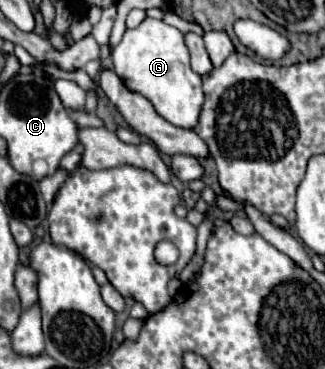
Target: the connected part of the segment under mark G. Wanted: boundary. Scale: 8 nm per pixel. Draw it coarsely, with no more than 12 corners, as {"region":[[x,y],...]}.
{"region":[[145,18],[111,48],[115,74],[161,118],[195,126],[201,76],[185,36]]}

